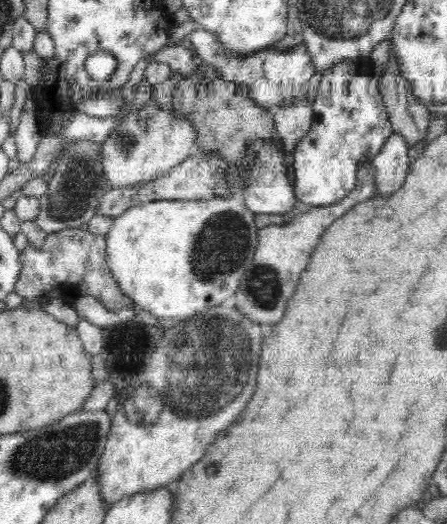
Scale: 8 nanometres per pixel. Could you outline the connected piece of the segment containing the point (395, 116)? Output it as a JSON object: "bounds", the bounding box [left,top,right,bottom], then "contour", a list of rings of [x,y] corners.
{"bounds":[377,53,431,147],"contour":[[[392,53],[384,72],[377,78],[379,95],[383,98],[394,134],[406,138],[408,147],[424,146],[431,113],[426,104],[416,100],[409,91],[404,76],[397,71],[396,60]]]}

